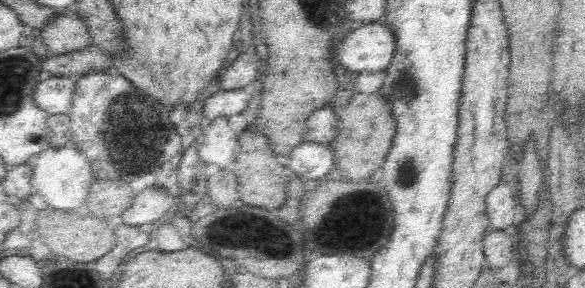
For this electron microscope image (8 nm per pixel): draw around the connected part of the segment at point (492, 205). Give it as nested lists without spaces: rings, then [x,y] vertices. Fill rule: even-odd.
[[[502,180],[486,197],[485,207],[490,230],[512,231],[518,193],[513,183]]]

